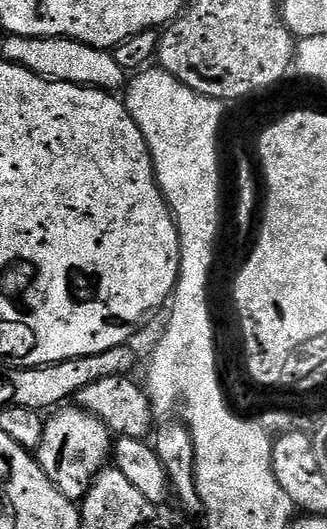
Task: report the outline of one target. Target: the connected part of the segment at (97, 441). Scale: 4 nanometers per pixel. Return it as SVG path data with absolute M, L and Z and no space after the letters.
M79 407L68 408L57 408L45 420L42 443L34 456L42 471L46 471L50 483L54 483L66 499L80 503L88 494L93 479L109 464L114 437L94 414L86 413Z

